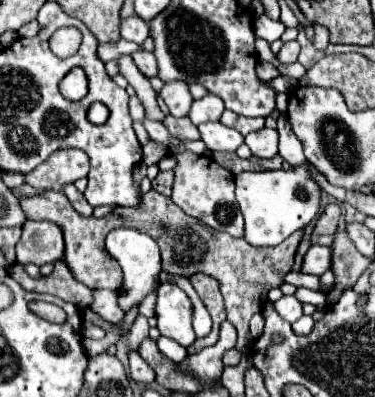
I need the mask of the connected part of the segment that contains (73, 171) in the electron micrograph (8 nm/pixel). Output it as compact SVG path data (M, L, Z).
M77 148L53 152L35 170L25 174L25 182L33 188L61 192L67 184L89 174L89 156Z

